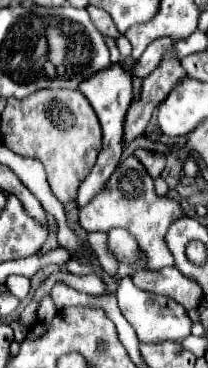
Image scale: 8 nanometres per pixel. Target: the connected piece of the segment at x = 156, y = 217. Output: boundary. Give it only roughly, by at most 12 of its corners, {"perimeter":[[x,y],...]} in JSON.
{"perimeter":[[132,155],[80,209],[86,231],[126,229],[146,269],[174,265],[164,241],[184,209],[154,193]]}

